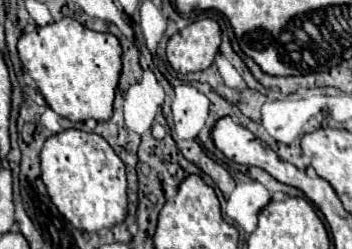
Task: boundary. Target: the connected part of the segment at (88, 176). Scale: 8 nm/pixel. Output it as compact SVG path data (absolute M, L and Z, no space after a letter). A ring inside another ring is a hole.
M67 129L51 135L41 151L41 179L61 215L81 231L93 233L115 227L127 217L125 165L109 143L95 133Z

